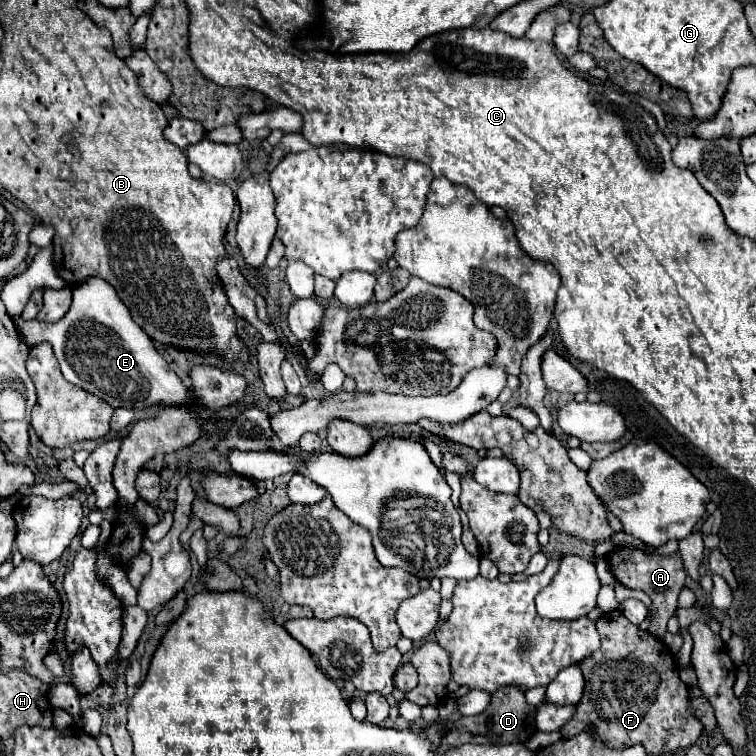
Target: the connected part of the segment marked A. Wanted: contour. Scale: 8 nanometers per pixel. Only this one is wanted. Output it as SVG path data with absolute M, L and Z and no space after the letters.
M613 548L613 552L607 554L607 562L611 566L613 576L621 584L625 584L629 588L643 590L651 598L653 608L649 612L649 632L663 638L667 634L667 620L677 610L679 590L685 584L685 568L683 568L681 556L679 554L675 554L675 556L651 556L651 554L645 554L645 552L635 550L635 548Z

